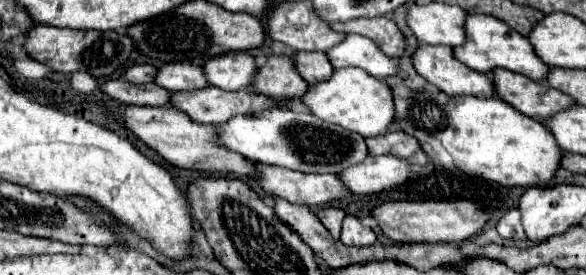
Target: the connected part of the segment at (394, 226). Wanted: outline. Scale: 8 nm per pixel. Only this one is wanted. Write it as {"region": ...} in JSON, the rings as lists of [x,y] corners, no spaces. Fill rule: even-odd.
{"region":[[[426,200],[426,202],[386,202],[378,206],[374,212],[376,222],[380,224],[386,238],[396,244],[412,244],[412,242],[448,242],[460,244],[462,240],[474,236],[484,228],[490,220],[486,212],[474,206],[472,200]]]}

